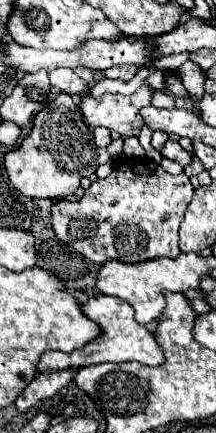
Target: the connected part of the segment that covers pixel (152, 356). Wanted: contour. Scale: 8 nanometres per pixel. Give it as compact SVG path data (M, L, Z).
M97 295L83 305L83 313L103 329L103 337L93 341L91 345L85 345L83 349L75 349L73 353L47 351L39 361L39 373L51 373L69 367L85 367L95 363L125 363L125 361L139 361L151 367L163 365L165 361L163 349L159 349L155 335L135 321L135 311L131 309L131 305L127 305L127 301L111 295Z

